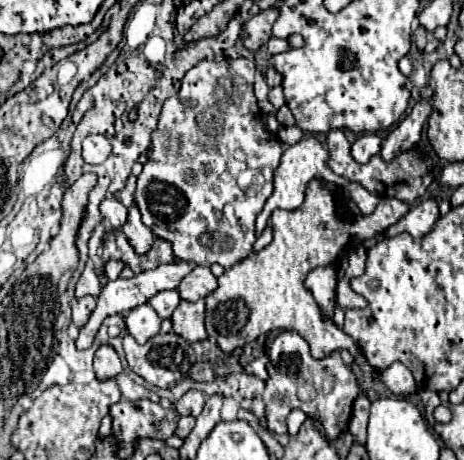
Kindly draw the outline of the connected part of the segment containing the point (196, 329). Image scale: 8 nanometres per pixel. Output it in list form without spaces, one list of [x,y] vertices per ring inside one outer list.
[[[204,299],[190,303],[190,301],[180,301],[176,307],[174,315],[170,317],[174,325],[174,333],[186,339],[188,343],[202,341],[206,339],[206,329],[204,329]]]

